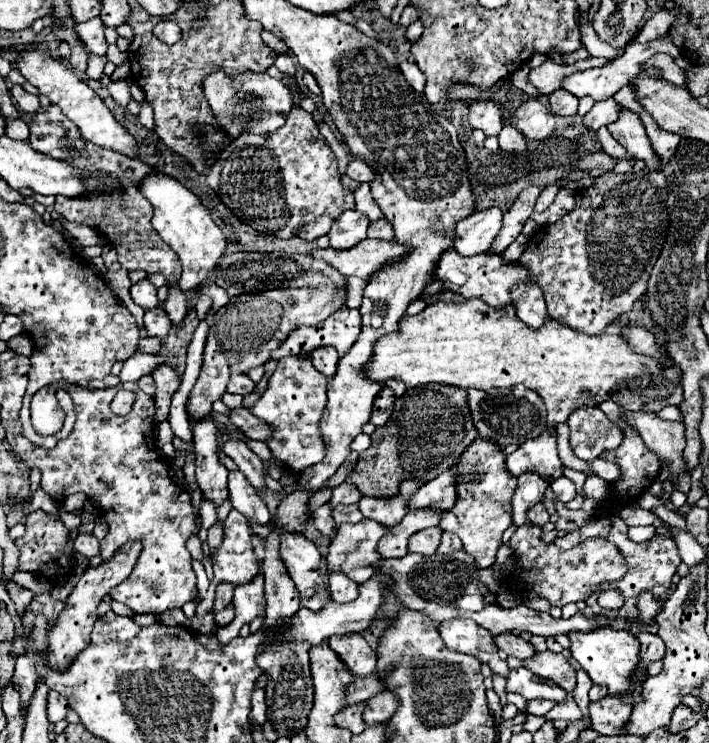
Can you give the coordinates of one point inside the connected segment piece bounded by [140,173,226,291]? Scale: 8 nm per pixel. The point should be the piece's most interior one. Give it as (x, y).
(181, 220)

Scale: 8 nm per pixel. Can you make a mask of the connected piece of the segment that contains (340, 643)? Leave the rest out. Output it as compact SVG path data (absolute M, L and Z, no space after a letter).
M360 633L330 637L330 647L354 677L366 677L376 669L376 653Z

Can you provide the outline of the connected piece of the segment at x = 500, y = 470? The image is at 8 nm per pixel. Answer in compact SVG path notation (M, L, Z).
M484 437L474 439L458 463L454 463L458 501L442 515L442 521L438 523L442 531L456 533L462 539L466 553L476 559L480 569L494 565L498 547L502 545L502 533L512 525L510 501L516 489L516 477L508 473L504 461L506 455L502 453L500 445L494 445L494 441L486 441Z

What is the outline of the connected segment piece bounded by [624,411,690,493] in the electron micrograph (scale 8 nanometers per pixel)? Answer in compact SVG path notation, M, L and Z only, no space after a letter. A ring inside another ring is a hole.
M624 411L624 419L640 433L648 449L670 465L670 483L676 483L678 491L688 493L690 473L682 457L686 445L684 421L664 421L656 413L646 411Z

